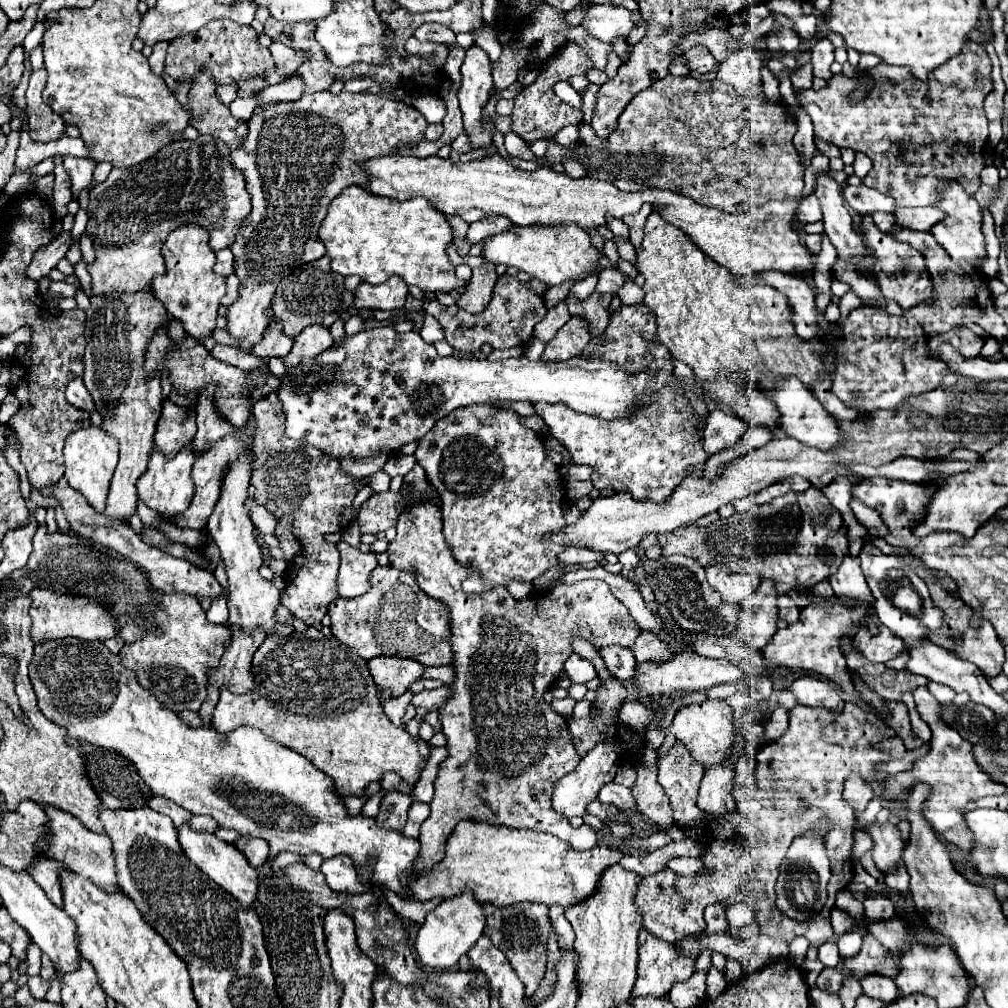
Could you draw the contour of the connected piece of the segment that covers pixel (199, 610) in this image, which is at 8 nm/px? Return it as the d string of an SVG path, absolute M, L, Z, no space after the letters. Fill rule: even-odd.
M37 525L37 531L33 535L33 553L27 561L29 567L29 577L39 589L51 589L51 591L61 591L61 593L73 593L73 595L87 595L87 597L97 597L105 601L113 601L115 611L119 613L119 637L125 639L125 647L121 649L121 665L125 669L133 669L139 683L147 687L165 707L169 707L175 713L181 711L199 711L207 697L207 673L219 665L219 659L231 641L231 629L227 625L215 625L209 623L205 617L203 607L199 601L191 595L185 593L163 593L155 591L155 599L159 599L159 605L155 609L155 603L149 599L149 589L147 589L147 577L137 565L131 561L119 561L109 557L107 553L99 551L89 539L81 539L79 535L69 535L69 533L47 533L45 525Z

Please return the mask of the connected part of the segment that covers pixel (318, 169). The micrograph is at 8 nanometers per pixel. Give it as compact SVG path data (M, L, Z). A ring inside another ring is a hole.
M321 91L321 93L313 93L313 95L301 97L299 99L299 107L271 107L271 105L263 105L263 107L259 107L253 113L253 117L249 119L249 135L247 135L245 143L241 145L241 149L231 151L231 159L233 159L235 167L239 171L243 171L243 175L247 177L247 191L251 193L251 201L253 201L253 209L247 215L247 219L243 221L243 227L239 229L235 243L231 245L231 251L235 255L235 275L239 277L239 299L227 307L227 327L225 327L225 331L229 331L229 335L237 339L237 343L233 343L233 347L237 347L237 349L241 349L245 353L253 353L255 343L259 343L259 339L263 339L263 333L267 329L269 319L265 317L265 309L271 307L271 299L275 295L275 289L277 289L279 281L285 275L289 275L295 267L311 263L311 261L315 261L315 259L325 255L325 247L319 241L317 231L319 231L319 227L321 227L321 223L323 223L323 219L327 215L331 199L335 199L335 195L339 195L339 191L343 191L343 187L349 187L349 185L355 185L355 183L359 187L367 185L367 175L361 169L361 163L371 159L371 157L391 155L391 153L397 151L399 145L417 145L423 139L425 127L427 127L427 121L425 121L425 117L415 107L407 107L405 103L399 103L399 101L389 101L389 99L373 95L373 93L347 93L347 91L343 91L341 95L331 95L329 91Z

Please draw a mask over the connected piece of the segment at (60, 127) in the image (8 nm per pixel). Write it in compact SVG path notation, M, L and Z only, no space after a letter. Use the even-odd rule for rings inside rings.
M45 67L31 73L29 87L27 87L27 115L29 115L29 135L33 141L49 141L63 137L65 123L43 103L43 87L47 85L47 71Z

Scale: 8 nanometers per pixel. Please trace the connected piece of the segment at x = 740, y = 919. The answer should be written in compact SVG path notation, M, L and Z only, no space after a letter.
M736 903L726 909L726 917L729 922L729 933L737 936L741 927L749 923L746 913L747 907L740 903Z

